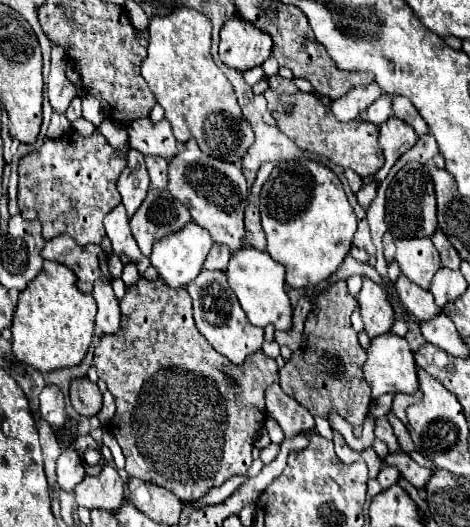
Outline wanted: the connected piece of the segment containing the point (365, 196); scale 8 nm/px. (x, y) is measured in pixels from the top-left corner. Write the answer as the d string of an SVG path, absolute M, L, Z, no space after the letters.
M375 180L369 182L369 184L365 184L365 186L357 192L357 202L359 202L363 208L367 208L367 206L371 204L371 200L375 198L375 190L377 190L377 182L375 182Z

